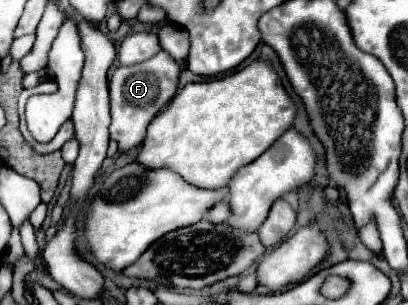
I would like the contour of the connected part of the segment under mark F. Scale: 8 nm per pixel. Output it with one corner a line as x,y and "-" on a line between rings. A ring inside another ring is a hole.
161,50
157,56
143,64
135,66
119,66
109,82
109,102
111,102
111,138
117,142
119,152
129,152
137,148
145,140
145,132
149,122
161,112
163,106
171,102
177,92
179,82
179,66
177,62

